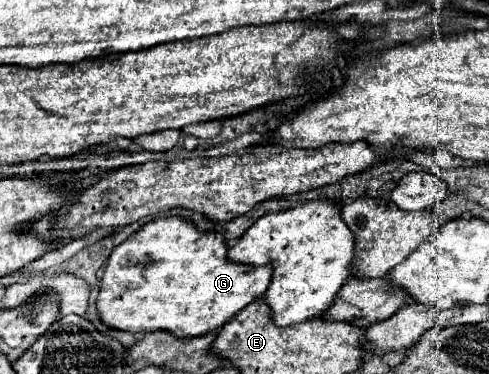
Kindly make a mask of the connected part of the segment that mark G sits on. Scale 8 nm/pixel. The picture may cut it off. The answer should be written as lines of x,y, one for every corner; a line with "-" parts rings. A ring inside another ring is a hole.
180,217
148,221
120,243
106,261
96,311
100,321
118,331
168,331
180,339
218,331
240,309
262,297
272,267
230,263
220,233
202,233

